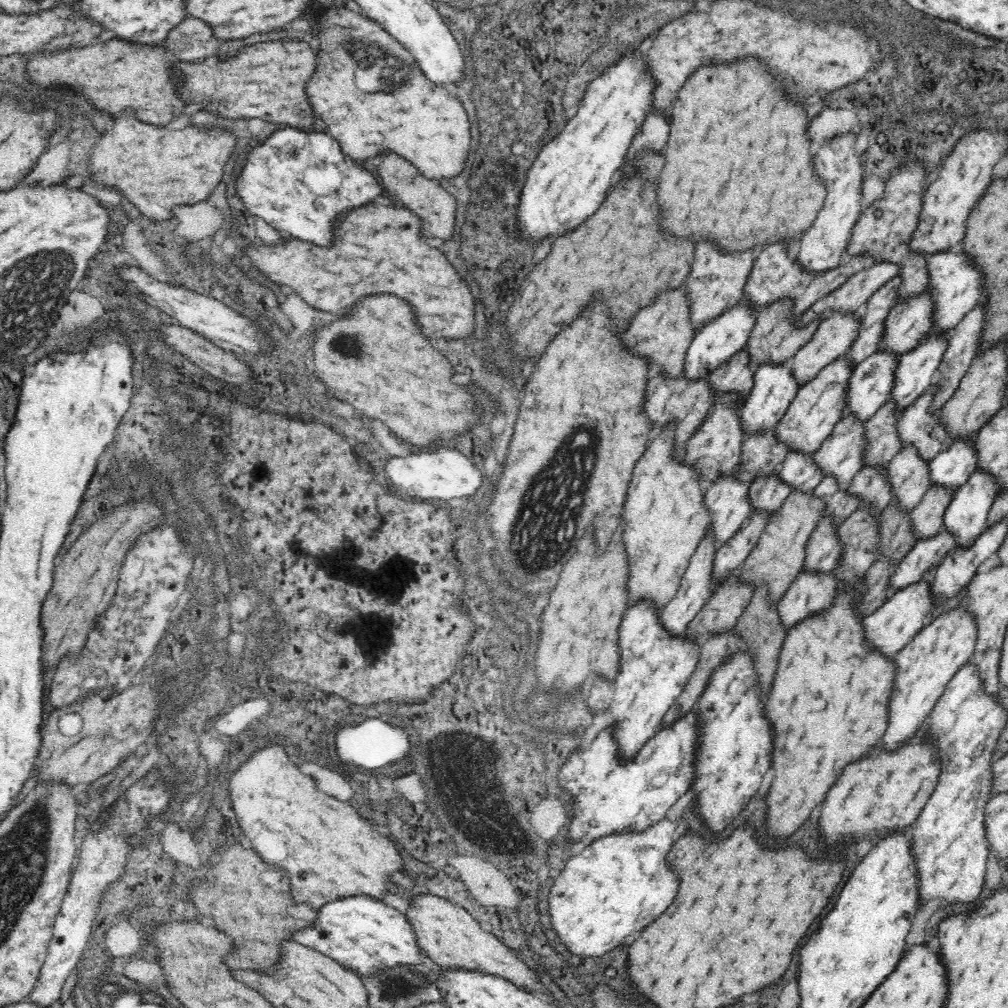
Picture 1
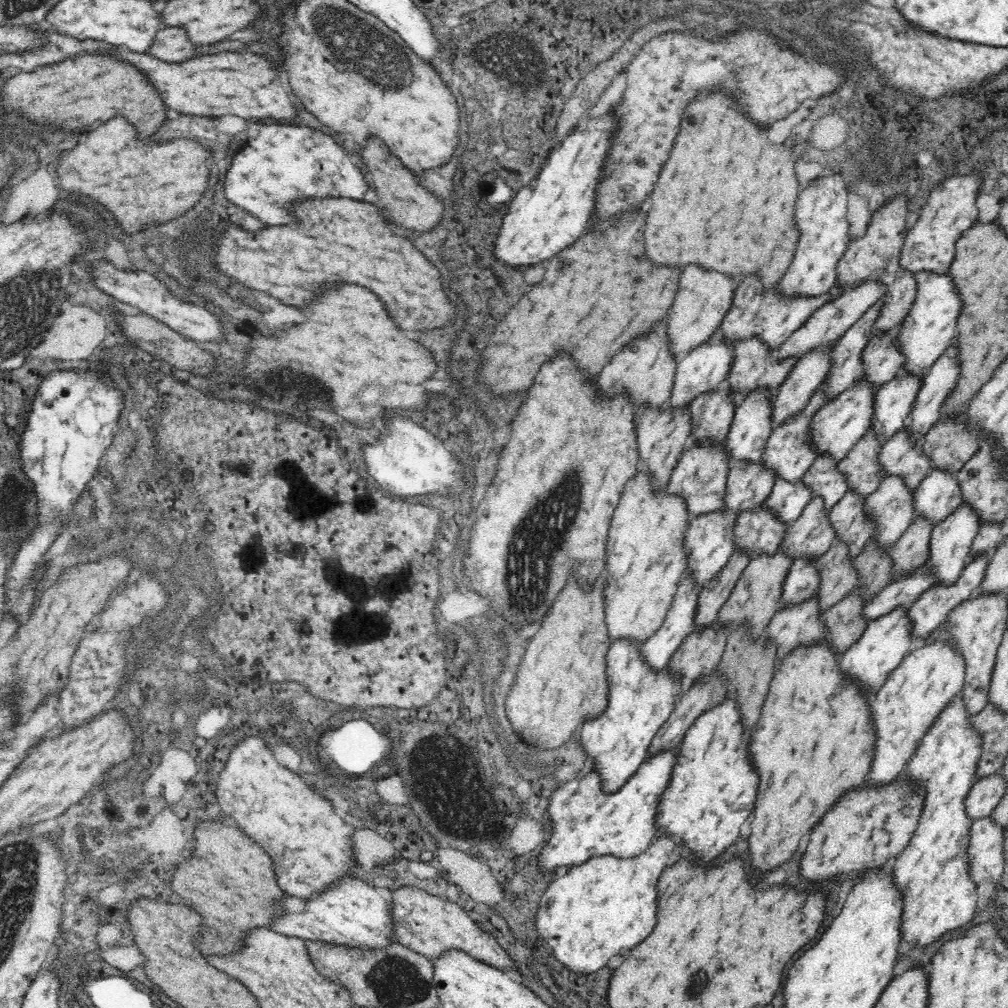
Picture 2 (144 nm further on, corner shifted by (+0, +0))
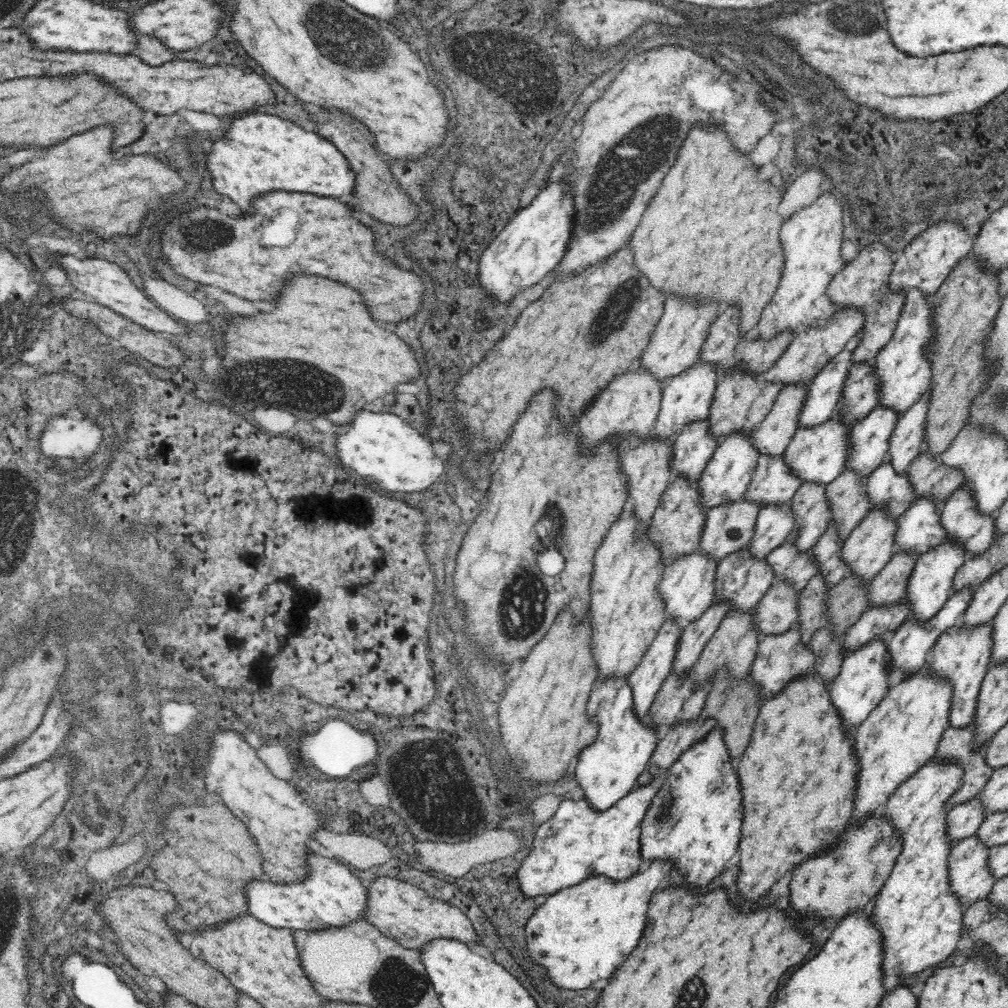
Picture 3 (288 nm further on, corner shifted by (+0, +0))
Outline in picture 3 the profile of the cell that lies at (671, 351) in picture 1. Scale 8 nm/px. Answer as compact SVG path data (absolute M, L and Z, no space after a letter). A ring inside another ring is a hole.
M634 364L632 368L616 374L608 386L604 386L594 398L592 404L586 406L584 414L578 418L580 424L580 438L586 448L594 448L604 438L612 434L640 434L640 438L652 436L656 428L656 420L662 410L662 396L664 396L664 382L652 370Z

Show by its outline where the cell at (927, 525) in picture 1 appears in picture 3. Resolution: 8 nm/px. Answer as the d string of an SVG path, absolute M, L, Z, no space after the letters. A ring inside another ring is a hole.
M900 548L890 562L878 572L870 588L870 606L894 606L908 598L908 582L916 568L920 552Z

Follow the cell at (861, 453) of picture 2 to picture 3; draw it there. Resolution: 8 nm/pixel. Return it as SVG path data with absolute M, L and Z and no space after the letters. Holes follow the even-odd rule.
M848 466L826 486L826 496L834 512L832 522L836 522L842 540L848 538L852 528L872 508L872 498L866 486L868 486L868 476L862 476Z

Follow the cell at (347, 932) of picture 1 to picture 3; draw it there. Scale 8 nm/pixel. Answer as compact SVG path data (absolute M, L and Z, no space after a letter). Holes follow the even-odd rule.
M312 856L310 858L312 876L306 882L292 886L280 886L270 880L248 884L248 906L250 914L262 924L274 930L294 930L294 932L324 932L330 928L344 928L354 922L366 922L366 912L370 906L368 886L364 886L354 872L336 860Z

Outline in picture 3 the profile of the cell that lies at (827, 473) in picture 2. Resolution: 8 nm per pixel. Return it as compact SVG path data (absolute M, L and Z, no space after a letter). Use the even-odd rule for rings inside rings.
M806 480L790 502L796 512L796 526L800 526L796 546L800 550L810 550L834 520L834 512L826 496L826 484L820 480Z

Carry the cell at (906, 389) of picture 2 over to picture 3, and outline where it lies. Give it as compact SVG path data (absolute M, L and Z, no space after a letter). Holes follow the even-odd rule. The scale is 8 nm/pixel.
M876 404L864 420L858 420L852 428L852 454L848 460L848 468L854 468L862 476L870 476L876 466L880 466L888 458L890 438L898 426L900 412L886 406Z

